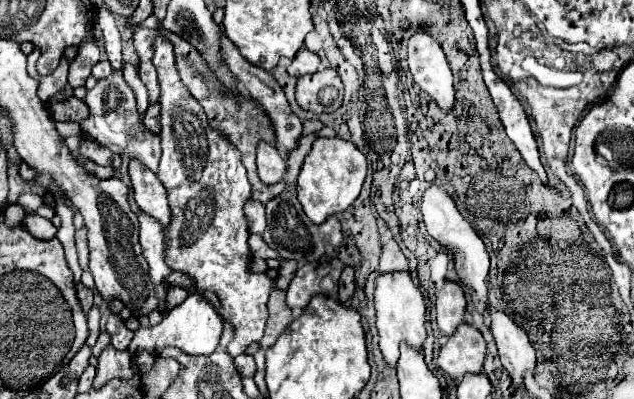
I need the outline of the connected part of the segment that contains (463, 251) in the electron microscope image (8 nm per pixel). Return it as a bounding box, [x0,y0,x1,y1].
[421,187,489,305]

